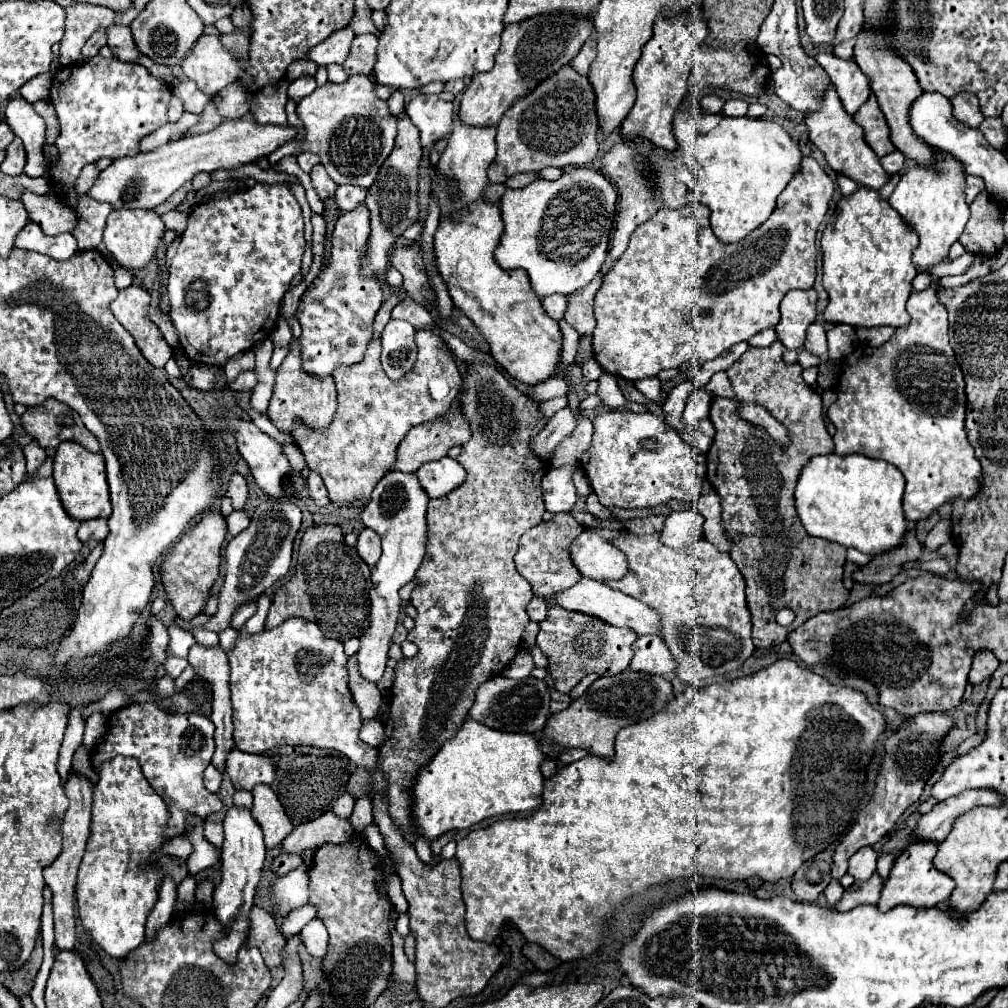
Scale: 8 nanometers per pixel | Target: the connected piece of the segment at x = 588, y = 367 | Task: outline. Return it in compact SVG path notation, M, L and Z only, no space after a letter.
M595 358L589 359L583 363L581 367L584 367L585 377L590 377L589 375L592 374L591 380L597 380L604 373L604 370L601 368Z

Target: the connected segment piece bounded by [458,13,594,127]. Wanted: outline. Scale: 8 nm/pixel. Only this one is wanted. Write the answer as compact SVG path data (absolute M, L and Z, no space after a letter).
M558 13L506 25L494 67L486 73L476 73L468 89L462 93L458 111L460 121L472 127L498 127L508 107L512 107L522 95L534 91L534 87L538 87L552 73L564 65L570 65L584 41L592 35L592 29L594 25L590 19L574 19Z

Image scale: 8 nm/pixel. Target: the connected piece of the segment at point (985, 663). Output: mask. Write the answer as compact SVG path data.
M990 651L978 653L978 655L974 657L974 663L972 663L972 671L970 671L970 679L968 679L968 681L970 681L972 685L978 685L978 683L982 683L984 679L990 679L998 665L1000 665L998 659L996 659Z

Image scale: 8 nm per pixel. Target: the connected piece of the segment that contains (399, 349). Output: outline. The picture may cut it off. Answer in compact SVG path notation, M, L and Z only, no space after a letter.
M392 319L382 333L382 367L392 381L412 371L416 361L416 329L408 321Z

